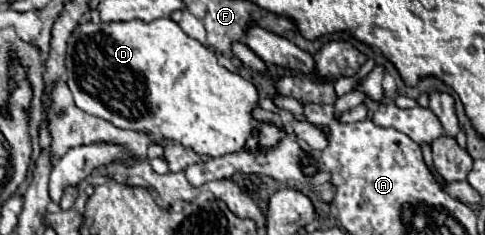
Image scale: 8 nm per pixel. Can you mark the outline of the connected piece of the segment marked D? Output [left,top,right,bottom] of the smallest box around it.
[67,19,285,157]

